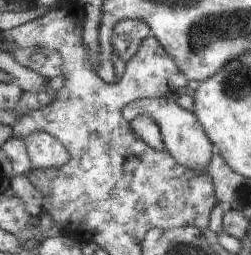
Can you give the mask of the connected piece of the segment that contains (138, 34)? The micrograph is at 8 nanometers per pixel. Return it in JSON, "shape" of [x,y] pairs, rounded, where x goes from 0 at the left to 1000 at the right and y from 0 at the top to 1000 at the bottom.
{"shape":[[[534,78],[474,82],[442,137],[454,212],[502,247],[554,196],[570,153],[590,141],[598,110]]]}

